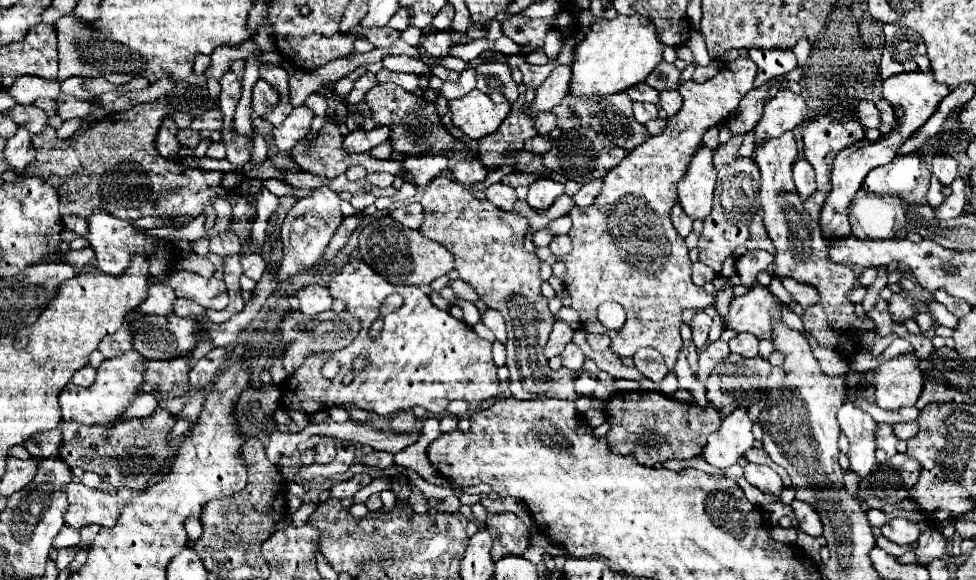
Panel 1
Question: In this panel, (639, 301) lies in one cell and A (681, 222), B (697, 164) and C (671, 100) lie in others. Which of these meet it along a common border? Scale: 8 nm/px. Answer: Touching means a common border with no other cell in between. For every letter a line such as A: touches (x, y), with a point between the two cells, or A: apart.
A: touches (672, 222)
B: touches (683, 173)
C: touches (681, 103)

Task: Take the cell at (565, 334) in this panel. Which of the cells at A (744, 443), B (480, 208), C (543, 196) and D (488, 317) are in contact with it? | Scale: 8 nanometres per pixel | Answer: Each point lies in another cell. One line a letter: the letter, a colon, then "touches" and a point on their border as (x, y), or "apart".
A: apart
B: touches (547, 341)
C: apart
D: apart

